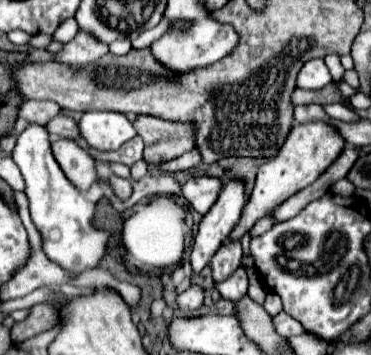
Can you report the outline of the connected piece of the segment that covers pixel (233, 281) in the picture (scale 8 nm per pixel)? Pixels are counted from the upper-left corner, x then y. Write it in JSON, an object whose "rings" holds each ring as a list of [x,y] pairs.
{"rings":[[[240,266],[232,276],[228,276],[226,280],[222,280],[222,284],[216,284],[216,290],[226,300],[238,300],[238,298],[242,298],[246,294],[246,290],[248,290],[246,270]]]}

